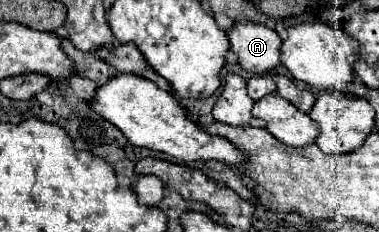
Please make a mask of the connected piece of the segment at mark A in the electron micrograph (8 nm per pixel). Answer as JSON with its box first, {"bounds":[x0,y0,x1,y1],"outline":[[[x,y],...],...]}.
{"bounds":[229,21,281,73],"outline":[[[245,21],[233,23],[229,29],[231,49],[239,59],[239,65],[251,73],[265,73],[281,65],[279,61],[279,35],[267,25]]]}

